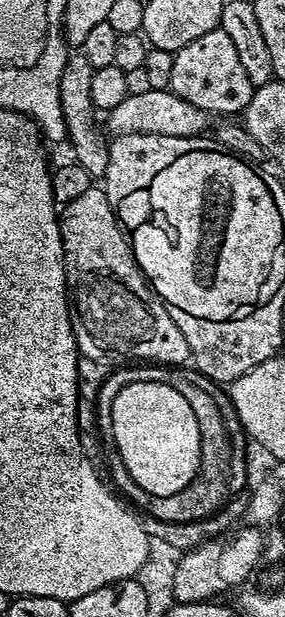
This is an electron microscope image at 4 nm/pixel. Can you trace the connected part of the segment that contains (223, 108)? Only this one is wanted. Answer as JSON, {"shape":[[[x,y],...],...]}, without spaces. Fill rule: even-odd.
{"shape":[[[219,28],[206,32],[199,36],[199,40],[191,40],[191,44],[176,50],[173,58],[168,89],[187,100],[187,104],[195,104],[195,108],[210,116],[240,115],[247,108],[255,88],[251,80],[247,80],[247,72],[235,53],[235,43],[231,41],[231,36],[227,36],[227,32]]]}

